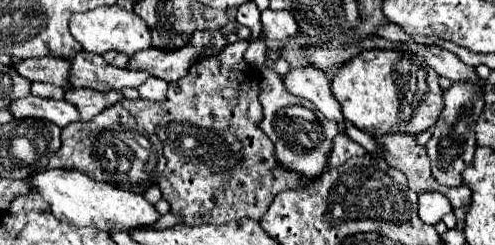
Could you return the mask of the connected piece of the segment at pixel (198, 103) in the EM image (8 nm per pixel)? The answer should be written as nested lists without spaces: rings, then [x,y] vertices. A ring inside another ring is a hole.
[[[236,41],[234,45],[226,45],[226,49],[218,55],[218,57],[210,57],[210,59],[204,59],[196,65],[192,65],[188,69],[188,75],[178,79],[178,81],[172,81],[168,85],[168,93],[162,101],[146,101],[146,99],[124,99],[122,105],[124,109],[136,119],[136,123],[140,127],[144,127],[148,133],[154,133],[158,135],[158,139],[162,141],[164,145],[164,157],[166,157],[166,169],[162,171],[162,177],[158,177],[158,187],[162,191],[162,199],[166,199],[170,203],[170,211],[184,217],[184,223],[186,225],[202,225],[202,223],[228,223],[228,221],[238,221],[242,217],[250,217],[250,219],[256,219],[260,221],[262,215],[266,213],[266,209],[270,207],[272,203],[272,197],[278,193],[278,191],[286,191],[286,189],[302,189],[304,185],[296,185],[298,181],[294,181],[294,177],[290,177],[290,173],[282,173],[282,169],[278,173],[270,173],[270,169],[274,167],[274,145],[270,145],[270,139],[258,131],[258,121],[262,121],[262,107],[260,107],[260,101],[258,101],[258,75],[260,71],[258,69],[250,69],[250,65],[246,65],[244,61],[244,51],[248,49],[248,43],[246,41]]]

